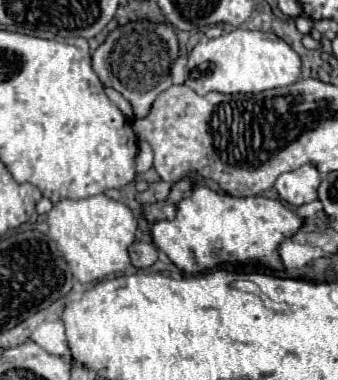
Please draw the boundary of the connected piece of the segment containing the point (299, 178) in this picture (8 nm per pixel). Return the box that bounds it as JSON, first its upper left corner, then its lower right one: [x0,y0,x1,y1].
[275,165,319,207]

